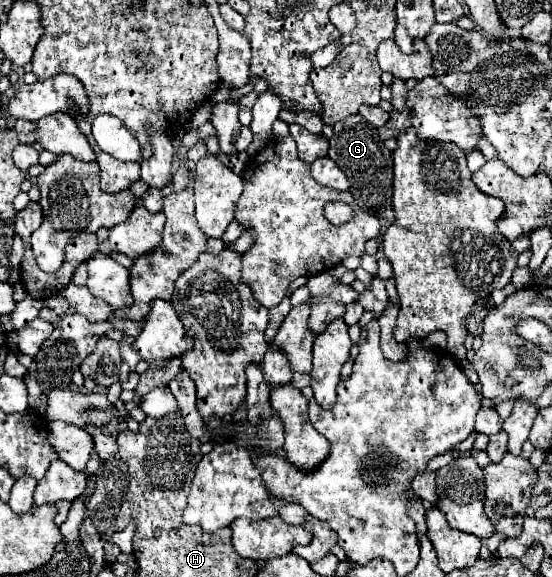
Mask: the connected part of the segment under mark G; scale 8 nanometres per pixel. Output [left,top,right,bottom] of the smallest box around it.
[329,114,395,224]

